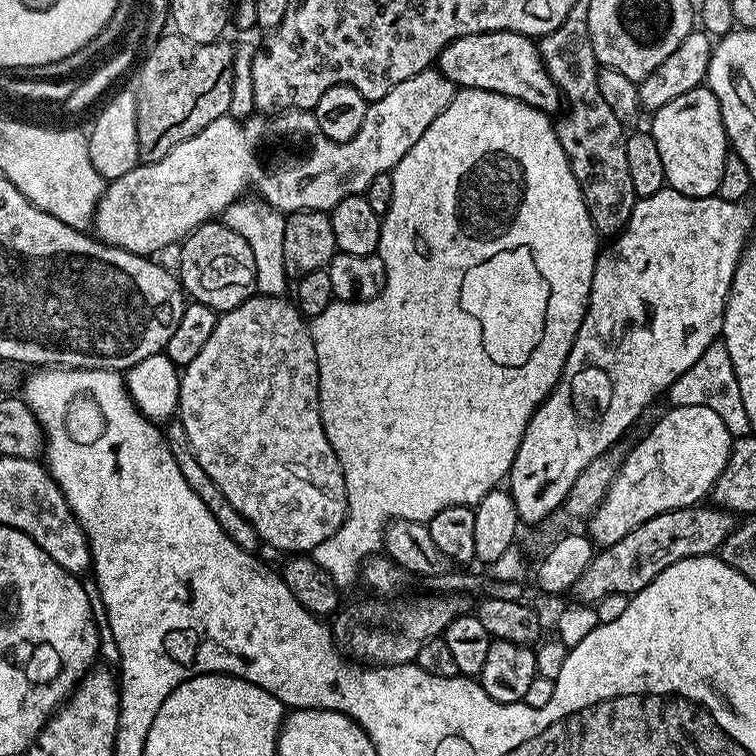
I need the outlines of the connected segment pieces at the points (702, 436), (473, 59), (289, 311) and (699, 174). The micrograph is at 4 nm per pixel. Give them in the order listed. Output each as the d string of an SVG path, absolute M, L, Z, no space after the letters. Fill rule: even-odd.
M672 406L668 410L649 430L648 437L625 458L624 465L619 465L606 498L587 517L586 532L593 545L618 542L630 530L663 512L699 505L727 466L734 437L718 414L706 406Z
M483 32L477 36L458 38L442 50L438 68L460 88L497 92L526 102L539 112L556 114L561 111L562 97L558 86L552 81L537 41L531 36L517 32Z
M253 294L234 310L219 313L214 334L210 334L206 346L202 346L198 358L194 358L194 362L183 365L178 419L186 428L186 437L189 439L194 458L198 458L202 470L206 470L210 478L214 478L218 490L226 494L226 502L230 502L230 506L234 506L234 510L238 510L242 518L252 523L261 541L270 543L284 554L308 554L342 526L348 511L347 494L344 491L344 471L326 438L326 430L322 426L320 417L320 371L318 354L314 354L312 330L306 323L305 317L300 315L300 309L295 303L288 301L287 304L284 300L286 299L280 296Z
M701 86L666 102L666 106L655 109L650 125L654 142L658 142L658 154L662 154L662 166L666 170L667 187L684 196L711 196L717 191L722 178L725 157L729 155L728 136L724 133L722 110L715 94Z

